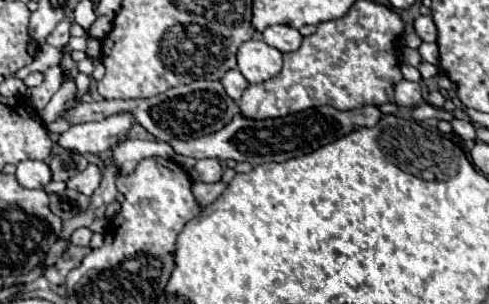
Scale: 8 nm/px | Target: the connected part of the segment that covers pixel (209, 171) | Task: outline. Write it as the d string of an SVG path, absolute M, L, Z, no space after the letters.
M201 159L197 161L197 165L189 171L191 179L201 179L205 183L215 183L223 177L225 173L225 165L221 159Z

